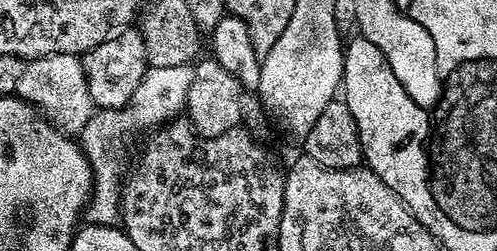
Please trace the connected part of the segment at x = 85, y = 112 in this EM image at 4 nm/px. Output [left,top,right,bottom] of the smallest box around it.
[17,54,97,138]

